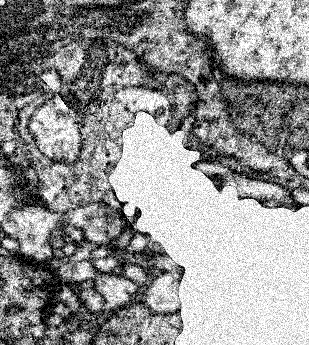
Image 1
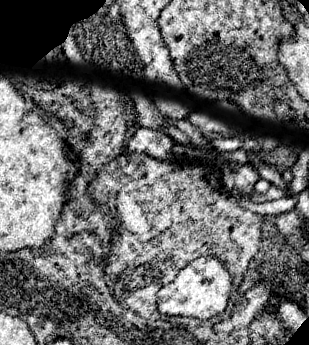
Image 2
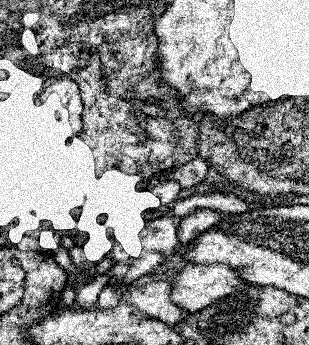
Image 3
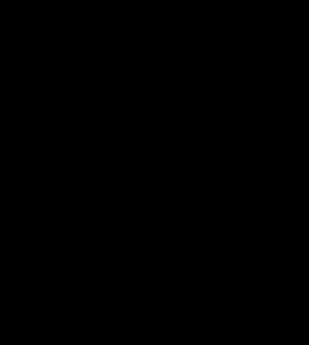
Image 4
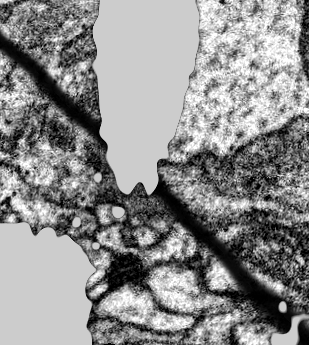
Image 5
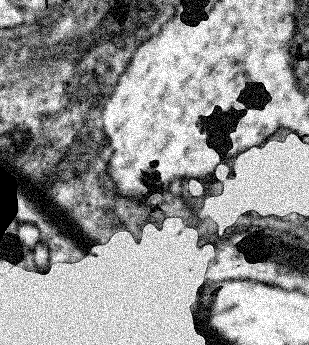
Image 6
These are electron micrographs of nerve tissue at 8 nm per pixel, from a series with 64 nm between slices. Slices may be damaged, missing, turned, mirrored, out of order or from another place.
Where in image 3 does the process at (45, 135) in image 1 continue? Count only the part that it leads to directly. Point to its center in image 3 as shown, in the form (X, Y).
(64, 95)

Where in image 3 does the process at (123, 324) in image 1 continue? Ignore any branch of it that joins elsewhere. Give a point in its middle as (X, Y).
(247, 326)

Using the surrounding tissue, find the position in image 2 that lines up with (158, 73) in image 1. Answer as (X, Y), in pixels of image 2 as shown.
(94, 225)

